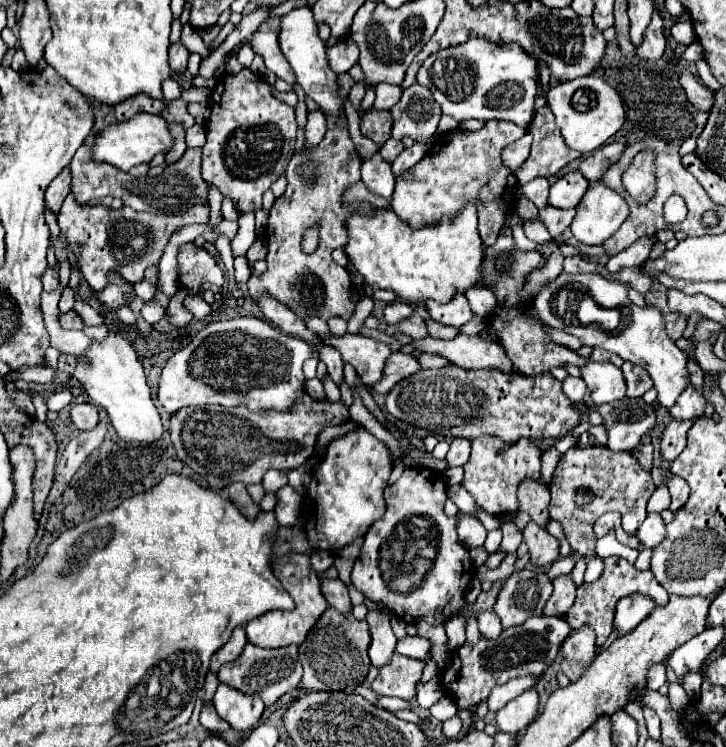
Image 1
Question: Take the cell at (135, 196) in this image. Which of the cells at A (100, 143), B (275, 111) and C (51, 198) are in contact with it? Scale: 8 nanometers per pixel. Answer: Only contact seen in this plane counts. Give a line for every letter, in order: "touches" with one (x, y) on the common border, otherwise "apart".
A: touches (105, 162)
B: touches (201, 168)
C: touches (71, 179)

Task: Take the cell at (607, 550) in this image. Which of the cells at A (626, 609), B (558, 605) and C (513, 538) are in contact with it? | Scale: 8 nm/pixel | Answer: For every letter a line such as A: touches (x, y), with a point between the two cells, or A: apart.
A: apart
B: apart
C: apart

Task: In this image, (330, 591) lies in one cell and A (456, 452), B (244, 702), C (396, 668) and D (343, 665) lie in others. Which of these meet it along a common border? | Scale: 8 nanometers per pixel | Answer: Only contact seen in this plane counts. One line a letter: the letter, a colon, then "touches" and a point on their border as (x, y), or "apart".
A: apart
B: apart
C: apart
D: touches (338, 611)

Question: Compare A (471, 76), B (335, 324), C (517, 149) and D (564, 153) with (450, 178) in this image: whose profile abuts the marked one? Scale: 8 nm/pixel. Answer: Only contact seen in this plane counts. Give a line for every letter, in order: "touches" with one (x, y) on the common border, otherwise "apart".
A: touches (508, 121)
B: apart
C: touches (507, 146)
D: touches (515, 179)

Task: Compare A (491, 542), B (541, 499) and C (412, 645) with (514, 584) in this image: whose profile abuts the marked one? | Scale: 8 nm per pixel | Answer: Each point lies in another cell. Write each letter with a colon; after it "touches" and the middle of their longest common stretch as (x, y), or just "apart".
A: apart
B: apart
C: apart

